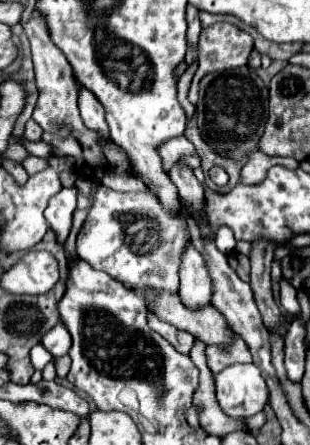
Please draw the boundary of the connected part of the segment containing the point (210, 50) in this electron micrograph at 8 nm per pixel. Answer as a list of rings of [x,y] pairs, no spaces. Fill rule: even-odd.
[[[213,23],[205,27],[199,37],[199,69],[189,87],[189,101],[197,103],[199,81],[209,71],[221,71],[227,67],[241,67],[253,49],[253,37],[231,23]]]

